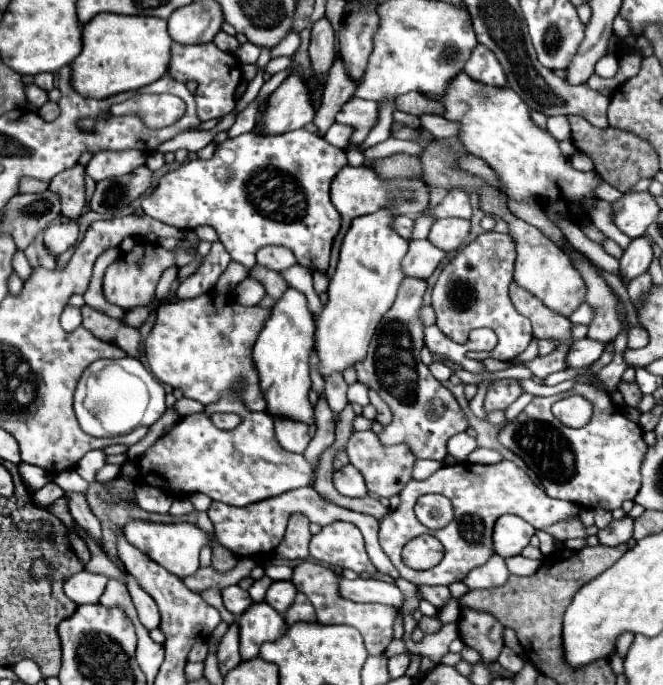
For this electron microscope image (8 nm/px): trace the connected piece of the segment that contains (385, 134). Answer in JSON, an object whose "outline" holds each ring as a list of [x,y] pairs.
{"outline":[[[386,103],[381,106],[379,111],[379,120],[377,125],[371,129],[371,133],[367,135],[367,139],[363,141],[363,145],[361,145],[361,151],[363,149],[367,149],[367,147],[371,147],[371,145],[375,145],[375,143],[381,143],[381,141],[385,141],[390,136],[390,128],[393,123],[393,115],[392,113],[397,109],[395,103]]]}

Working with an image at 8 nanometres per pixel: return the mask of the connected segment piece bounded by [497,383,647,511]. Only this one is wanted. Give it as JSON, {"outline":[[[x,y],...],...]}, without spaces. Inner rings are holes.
{"outline":[[[579,383],[569,393],[563,393],[563,395],[533,397],[533,401],[513,421],[503,425],[503,429],[499,431],[497,439],[499,439],[499,443],[503,447],[511,449],[515,455],[519,455],[527,463],[527,467],[543,483],[547,495],[553,497],[553,499],[571,501],[571,503],[587,507],[587,509],[603,507],[607,511],[613,511],[613,509],[621,507],[621,503],[625,499],[633,499],[639,493],[639,487],[641,487],[641,463],[643,463],[645,453],[647,453],[647,445],[643,441],[643,431],[641,431],[639,423],[629,421],[611,403],[609,393],[605,389],[601,389],[601,387],[597,387],[597,385]],[[565,395],[583,395],[583,397],[587,397],[593,403],[593,417],[591,417],[591,421],[585,427],[571,429],[571,427],[563,425],[561,421],[557,421],[555,415],[551,413],[551,405],[555,401],[559,401],[561,397],[565,397]]]}

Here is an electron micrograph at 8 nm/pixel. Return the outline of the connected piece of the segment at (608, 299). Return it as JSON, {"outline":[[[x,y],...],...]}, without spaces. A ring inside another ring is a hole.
{"outline":[[[571,255],[573,265],[579,269],[587,283],[587,303],[595,309],[595,319],[589,325],[587,337],[599,343],[607,343],[617,337],[621,331],[621,321],[617,319],[617,307],[615,307],[615,295],[611,287],[599,277],[597,267],[593,267],[589,261],[581,259],[579,255]]]}

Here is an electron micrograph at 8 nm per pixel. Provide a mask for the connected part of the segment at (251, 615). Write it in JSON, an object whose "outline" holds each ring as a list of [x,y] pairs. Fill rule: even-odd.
{"outline":[[[257,603],[237,621],[241,629],[241,659],[249,661],[259,655],[265,641],[277,641],[285,635],[287,623],[271,605]]]}

